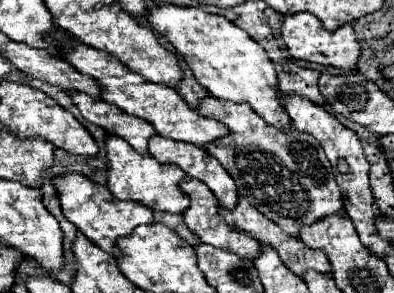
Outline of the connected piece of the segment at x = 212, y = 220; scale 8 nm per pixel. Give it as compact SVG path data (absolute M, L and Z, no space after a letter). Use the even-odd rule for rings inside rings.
M186 178L178 186L190 198L190 206L182 214L184 222L204 244L210 244L210 246L216 246L216 248L226 248L226 250L230 250L238 256L248 258L248 260L254 260L260 254L260 242L256 238L246 236L244 232L238 232L238 230L232 230L226 224L226 220L218 214L218 200L216 200L216 196L212 196L208 186L204 186L204 184L200 184L200 180L192 180L192 178Z

